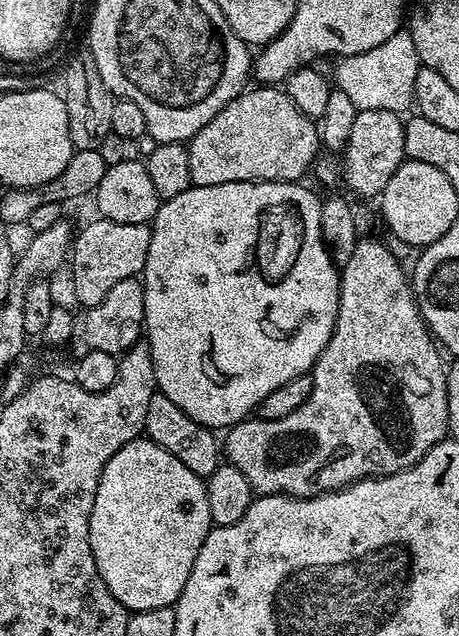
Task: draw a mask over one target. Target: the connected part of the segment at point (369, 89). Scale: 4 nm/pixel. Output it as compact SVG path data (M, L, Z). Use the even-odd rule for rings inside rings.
M401 30L390 34L382 46L349 56L346 62L337 64L340 65L336 68L336 80L334 76L335 87L352 99L357 112L390 110L404 114L413 107L414 78L418 78L418 70L422 65L411 32Z

